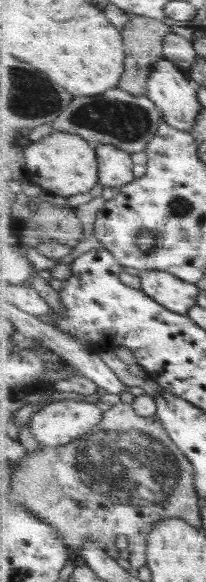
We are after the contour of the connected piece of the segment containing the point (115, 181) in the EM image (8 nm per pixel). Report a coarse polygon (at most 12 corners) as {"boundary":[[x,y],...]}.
{"boundary":[[98,145],[100,185],[124,187],[136,182],[131,153]]}

